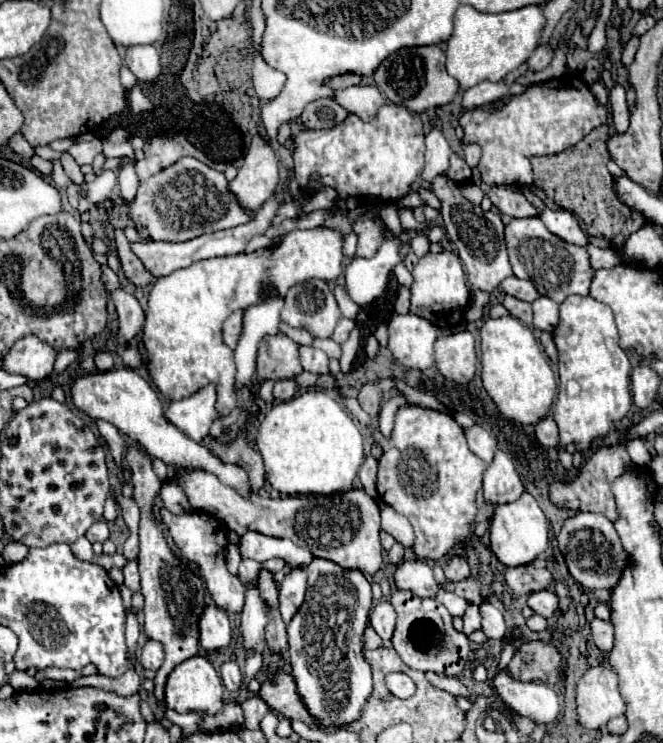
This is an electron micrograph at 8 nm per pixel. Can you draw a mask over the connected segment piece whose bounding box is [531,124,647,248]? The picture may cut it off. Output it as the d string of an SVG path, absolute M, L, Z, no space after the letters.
M603 124L595 128L591 134L587 134L587 138L571 150L553 156L531 158L531 166L535 174L535 186L541 188L547 194L547 198L551 198L559 208L577 214L585 222L587 232L591 236L611 238L613 248L621 248L627 234L639 230L647 222L647 218L639 212L631 214L631 210L619 202L613 190L613 178L607 172L607 162L611 160L607 140L609 126Z

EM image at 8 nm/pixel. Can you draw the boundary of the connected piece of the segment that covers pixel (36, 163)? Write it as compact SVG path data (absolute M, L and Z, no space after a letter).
M35 156L35 158L31 158L31 166L37 172L41 172L43 176L53 176L53 160L43 160L43 158Z

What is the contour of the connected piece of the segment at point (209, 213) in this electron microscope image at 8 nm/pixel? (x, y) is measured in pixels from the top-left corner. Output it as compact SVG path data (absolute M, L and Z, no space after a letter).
M189 156L179 158L173 166L141 182L135 200L123 204L127 216L135 222L135 228L147 230L151 240L161 242L187 242L203 232L235 228L253 220L251 212L243 208L237 196L229 190L227 178Z

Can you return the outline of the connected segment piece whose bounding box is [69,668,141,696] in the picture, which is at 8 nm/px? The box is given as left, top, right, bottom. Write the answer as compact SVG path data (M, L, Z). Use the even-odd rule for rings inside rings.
M132 668L119 678L103 678L103 676L99 676L99 674L79 676L77 680L69 682L69 686L71 686L71 688L77 688L77 686L95 686L95 688L103 688L103 690L117 692L120 696L130 696L131 694L139 692L141 680Z

